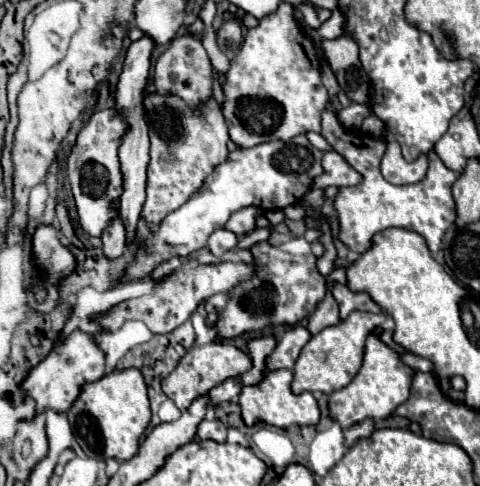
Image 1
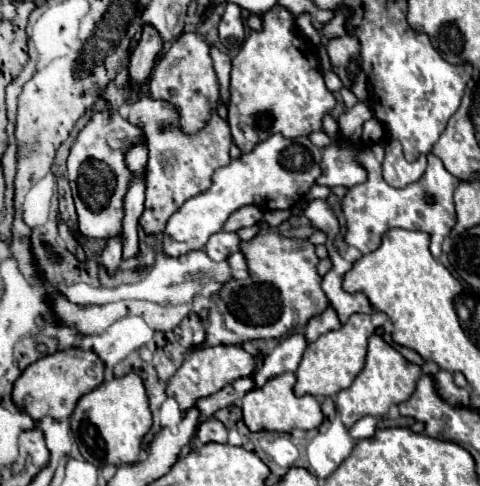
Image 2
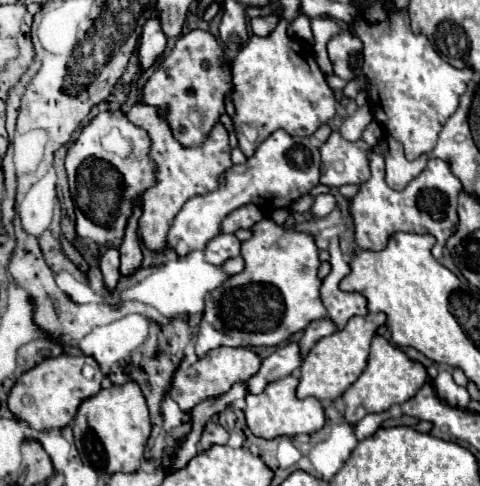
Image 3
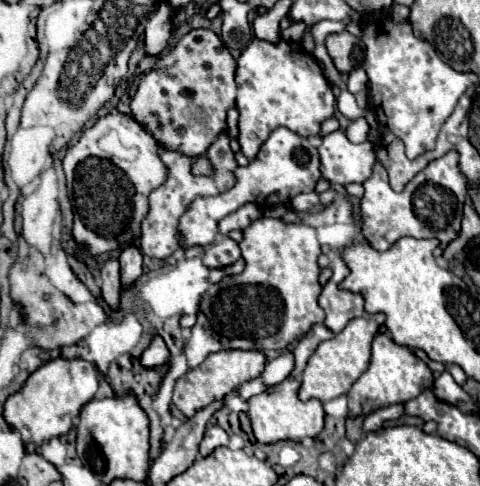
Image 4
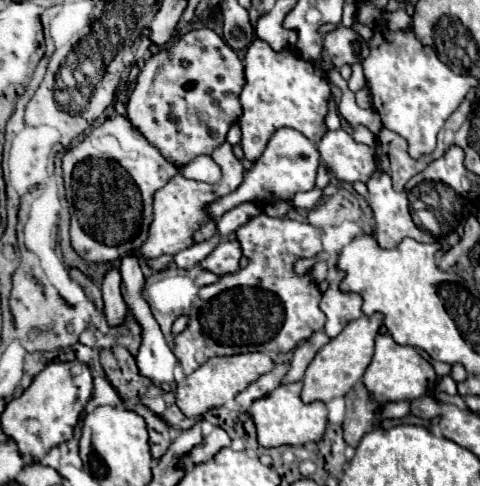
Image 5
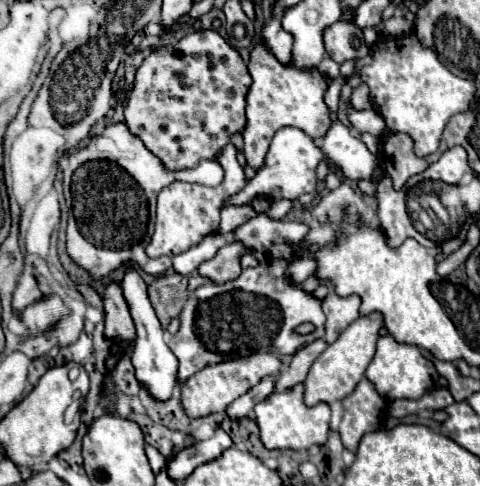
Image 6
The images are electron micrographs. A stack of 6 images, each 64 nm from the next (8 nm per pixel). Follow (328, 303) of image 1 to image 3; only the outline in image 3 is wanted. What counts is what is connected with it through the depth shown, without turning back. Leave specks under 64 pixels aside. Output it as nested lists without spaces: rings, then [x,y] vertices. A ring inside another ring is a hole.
[[[322,318],[322,320],[312,322],[312,324],[304,330],[304,334],[302,334],[300,342],[298,342],[298,344],[300,344],[300,356],[304,358],[320,338],[332,336],[334,332],[336,332],[336,326],[334,326],[328,318]]]

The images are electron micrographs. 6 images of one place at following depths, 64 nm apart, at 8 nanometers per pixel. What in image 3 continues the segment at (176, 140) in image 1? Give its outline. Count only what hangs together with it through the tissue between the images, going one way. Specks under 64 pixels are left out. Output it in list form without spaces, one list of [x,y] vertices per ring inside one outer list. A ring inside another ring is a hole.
[[[134,104],[132,110],[126,114],[136,126],[144,128],[152,138],[152,158],[158,166],[158,184],[148,188],[144,192],[144,212],[138,220],[138,232],[148,250],[164,252],[168,246],[168,230],[176,218],[176,214],[182,210],[186,200],[214,192],[220,184],[220,176],[232,166],[230,160],[230,144],[228,144],[228,132],[222,124],[216,124],[212,130],[212,136],[204,142],[204,148],[180,148],[176,140],[172,140],[172,132],[168,132],[168,124],[156,116],[156,108],[148,108],[146,104]]]

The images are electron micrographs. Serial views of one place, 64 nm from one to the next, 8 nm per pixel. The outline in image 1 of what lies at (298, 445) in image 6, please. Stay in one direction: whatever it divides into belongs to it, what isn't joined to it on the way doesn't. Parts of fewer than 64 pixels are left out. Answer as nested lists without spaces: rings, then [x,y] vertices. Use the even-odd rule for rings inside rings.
[[[276,370],[268,372],[264,380],[256,386],[244,386],[240,394],[240,408],[242,408],[242,418],[246,426],[254,426],[256,422],[264,422],[268,426],[276,428],[288,428],[292,424],[298,426],[316,426],[320,420],[320,410],[310,392],[304,394],[292,394],[290,384],[292,384],[292,372],[290,370]]]

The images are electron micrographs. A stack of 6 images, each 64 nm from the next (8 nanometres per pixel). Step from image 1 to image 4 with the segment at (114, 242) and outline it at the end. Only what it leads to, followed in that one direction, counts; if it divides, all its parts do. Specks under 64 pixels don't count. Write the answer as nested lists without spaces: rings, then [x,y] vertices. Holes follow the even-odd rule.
[[[110,258],[104,264],[100,276],[102,276],[102,298],[104,298],[104,302],[112,310],[118,310],[118,306],[120,306],[120,266],[118,266],[118,260]]]

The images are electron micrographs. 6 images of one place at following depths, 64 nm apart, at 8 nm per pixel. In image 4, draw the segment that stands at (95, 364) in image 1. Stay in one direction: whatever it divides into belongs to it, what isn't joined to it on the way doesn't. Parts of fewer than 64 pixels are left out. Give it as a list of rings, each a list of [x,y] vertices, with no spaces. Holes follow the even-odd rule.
[[[50,360],[42,364],[18,394],[12,394],[4,404],[4,420],[16,432],[20,432],[24,446],[30,442],[40,448],[52,438],[60,438],[70,432],[82,406],[88,404],[98,390],[98,380],[94,368],[86,360]],[[26,430],[30,434],[26,434]]]

